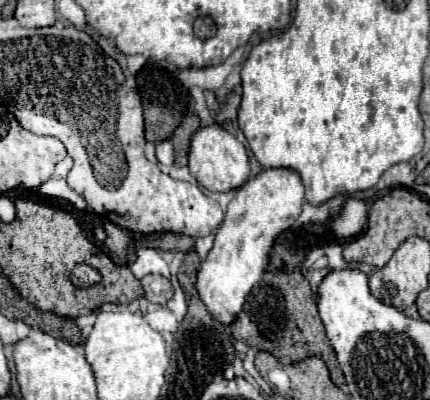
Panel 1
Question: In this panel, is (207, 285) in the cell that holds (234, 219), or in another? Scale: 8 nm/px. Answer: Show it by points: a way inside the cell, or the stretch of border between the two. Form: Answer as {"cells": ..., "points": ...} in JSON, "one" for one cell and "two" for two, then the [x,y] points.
{"cells":"one","points":[[231,276]]}

